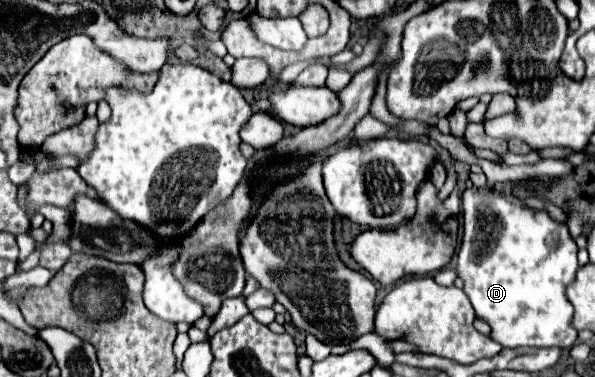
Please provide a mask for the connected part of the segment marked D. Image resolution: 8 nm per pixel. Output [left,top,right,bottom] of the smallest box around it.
[457,188,579,348]

